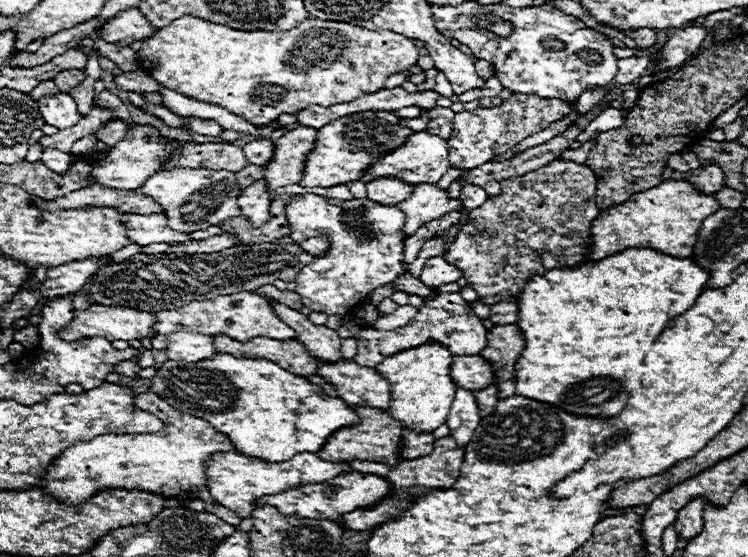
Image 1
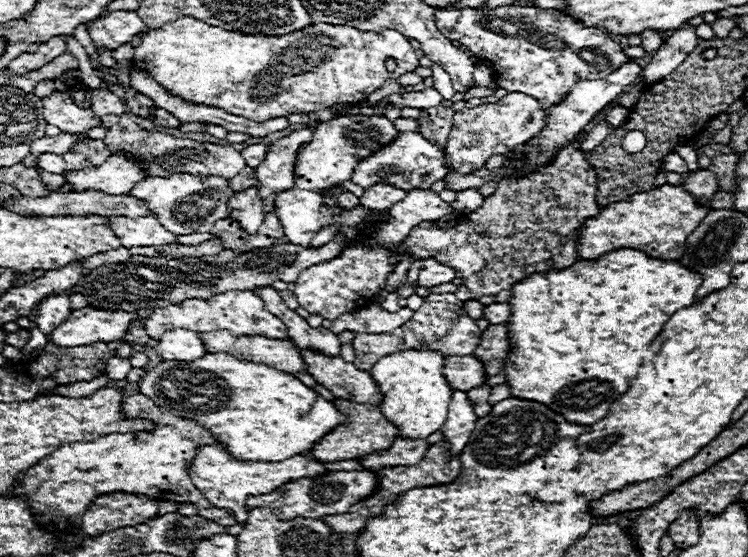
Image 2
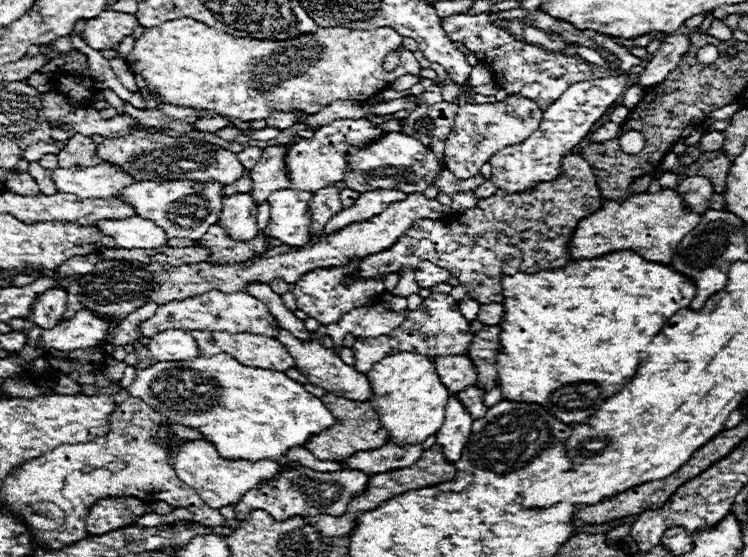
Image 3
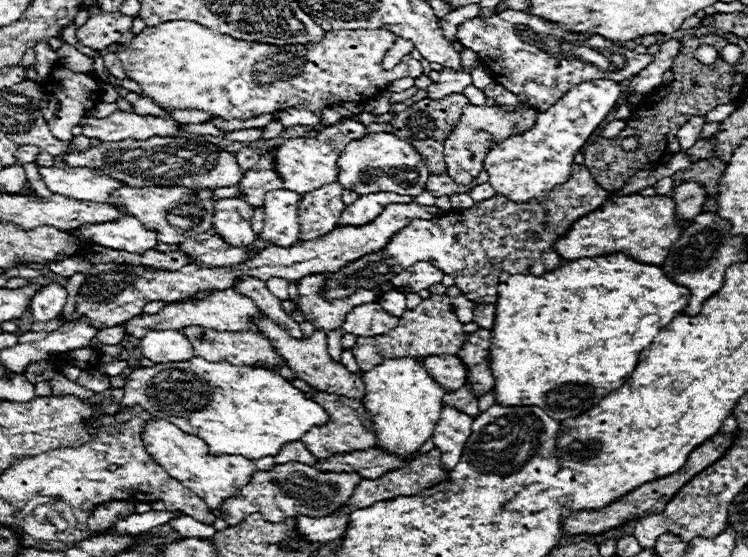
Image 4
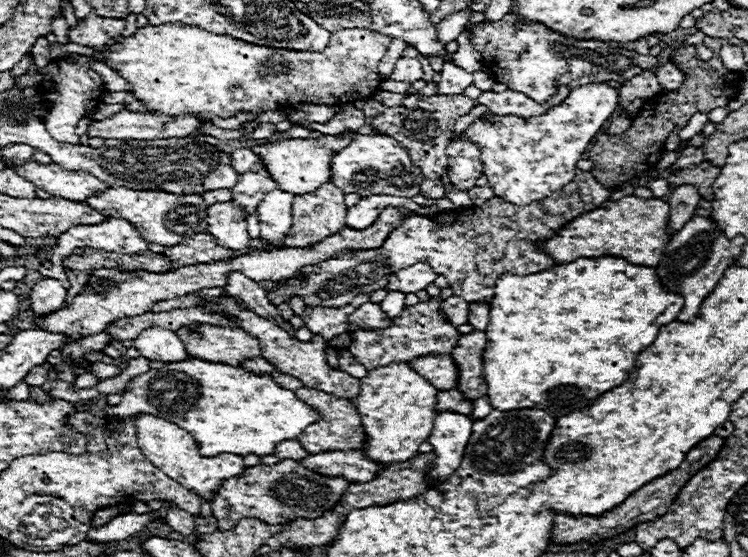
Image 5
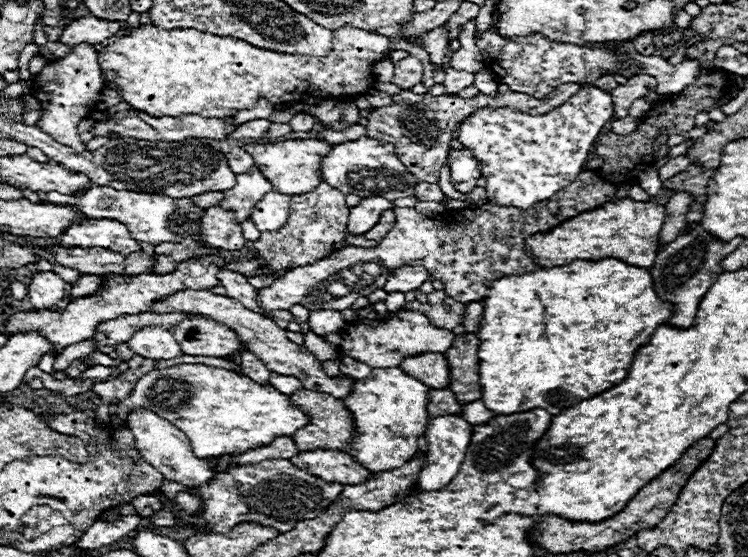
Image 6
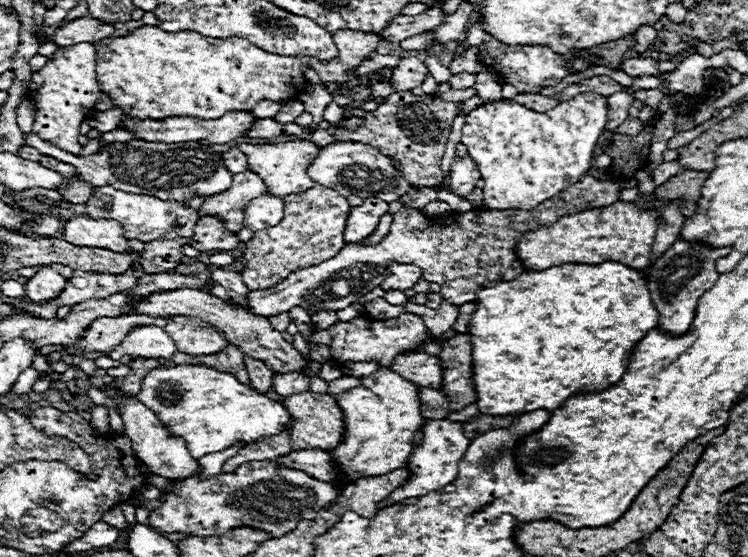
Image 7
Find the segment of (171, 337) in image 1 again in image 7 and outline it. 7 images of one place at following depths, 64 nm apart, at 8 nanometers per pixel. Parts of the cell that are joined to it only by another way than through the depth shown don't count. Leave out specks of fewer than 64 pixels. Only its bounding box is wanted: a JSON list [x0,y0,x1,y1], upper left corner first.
[108,326,176,360]

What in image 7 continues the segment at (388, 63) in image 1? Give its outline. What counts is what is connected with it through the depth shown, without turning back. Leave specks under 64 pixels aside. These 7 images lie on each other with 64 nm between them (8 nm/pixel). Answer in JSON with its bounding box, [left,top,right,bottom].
[96,26,428,120]

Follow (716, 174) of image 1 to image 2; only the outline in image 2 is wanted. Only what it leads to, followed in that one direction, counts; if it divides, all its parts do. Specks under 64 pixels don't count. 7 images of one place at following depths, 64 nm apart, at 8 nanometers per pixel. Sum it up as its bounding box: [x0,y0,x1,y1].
[684,170,718,202]

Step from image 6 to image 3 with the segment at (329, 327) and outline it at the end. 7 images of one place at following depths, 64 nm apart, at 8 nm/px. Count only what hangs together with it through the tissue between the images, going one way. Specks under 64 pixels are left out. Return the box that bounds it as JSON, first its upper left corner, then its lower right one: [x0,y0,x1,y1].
[294,262,384,326]

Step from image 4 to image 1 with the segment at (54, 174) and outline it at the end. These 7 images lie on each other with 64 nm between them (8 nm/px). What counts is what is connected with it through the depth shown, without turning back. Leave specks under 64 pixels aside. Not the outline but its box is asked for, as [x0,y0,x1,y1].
[90,124,168,190]

